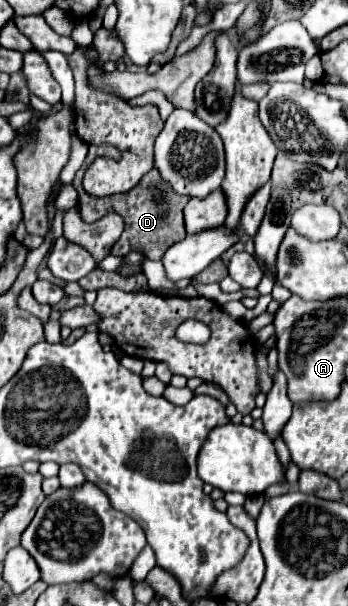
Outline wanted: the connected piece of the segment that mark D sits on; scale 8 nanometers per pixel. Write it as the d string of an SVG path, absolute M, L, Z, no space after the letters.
M102 144L102 146L90 146L90 152L86 156L86 162L82 164L82 168L76 172L74 178L74 188L78 190L78 206L80 206L80 214L84 220L100 220L102 216L116 212L122 216L124 220L124 232L120 236L120 240L114 244L112 254L118 256L126 256L132 250L144 254L148 260L160 260L164 256L164 252L168 250L168 246L180 242L180 238L186 236L184 232L184 220L182 220L182 208L188 202L188 198L178 196L172 192L172 188L160 178L158 170L150 170L140 182L138 186L134 186L130 192L124 194L112 194L112 196L92 196L86 190L82 190L82 178L84 178L84 170L96 160L96 158L114 158L118 160L118 150L114 146Z

